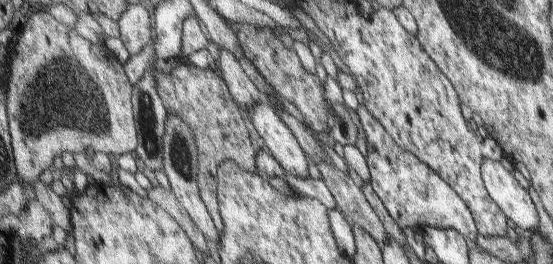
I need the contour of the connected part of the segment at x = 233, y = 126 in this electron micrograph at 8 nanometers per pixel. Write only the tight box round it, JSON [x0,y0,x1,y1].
[149,57,254,233]

